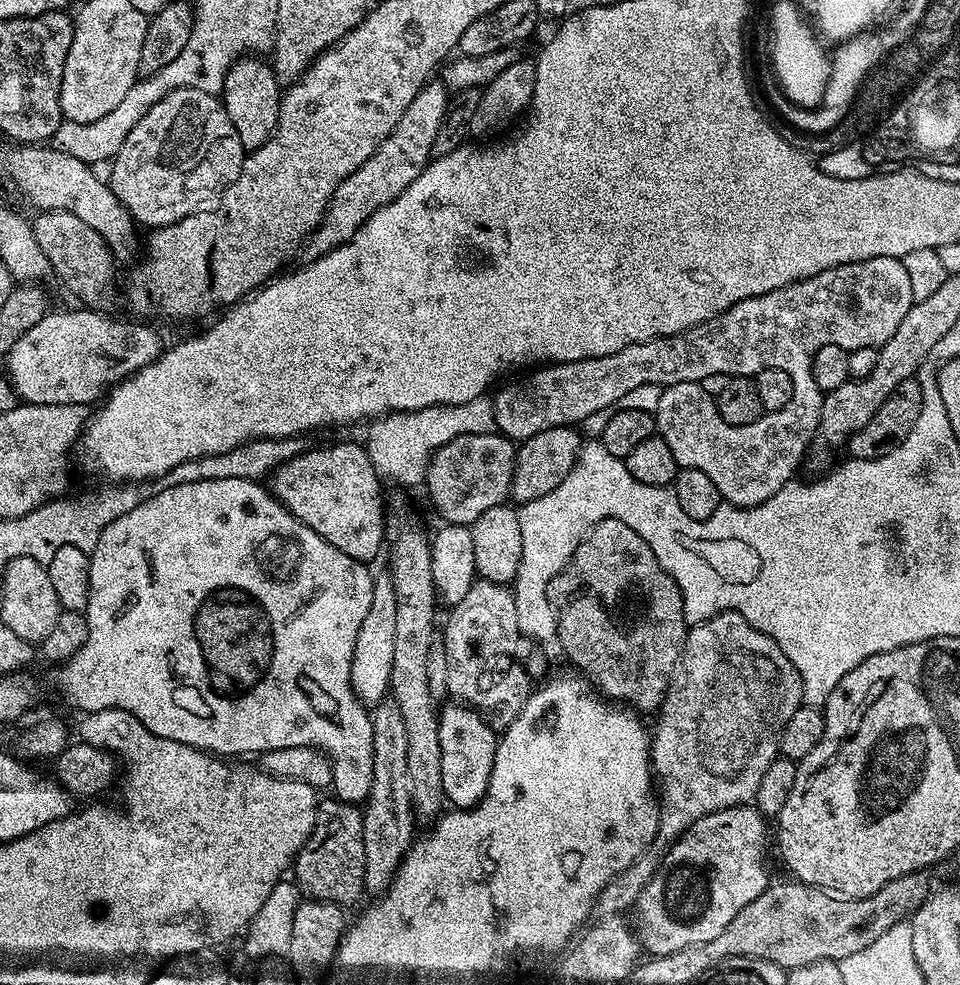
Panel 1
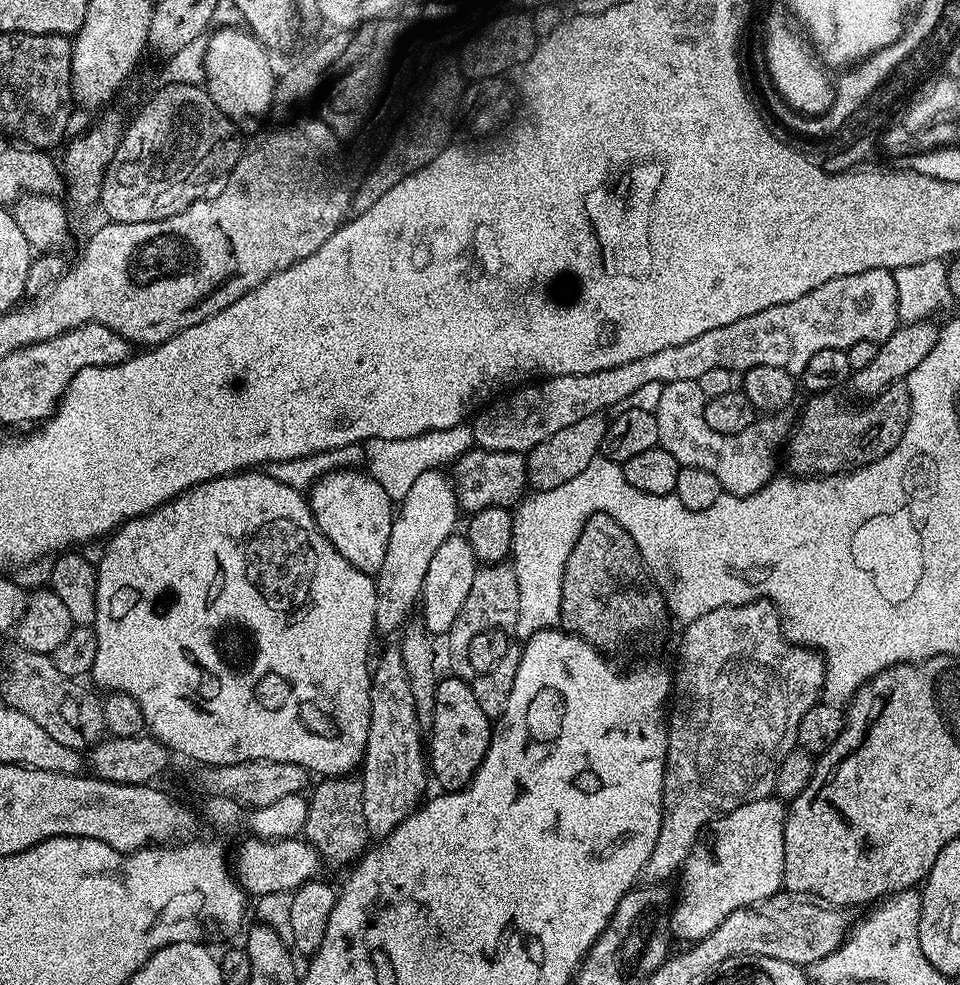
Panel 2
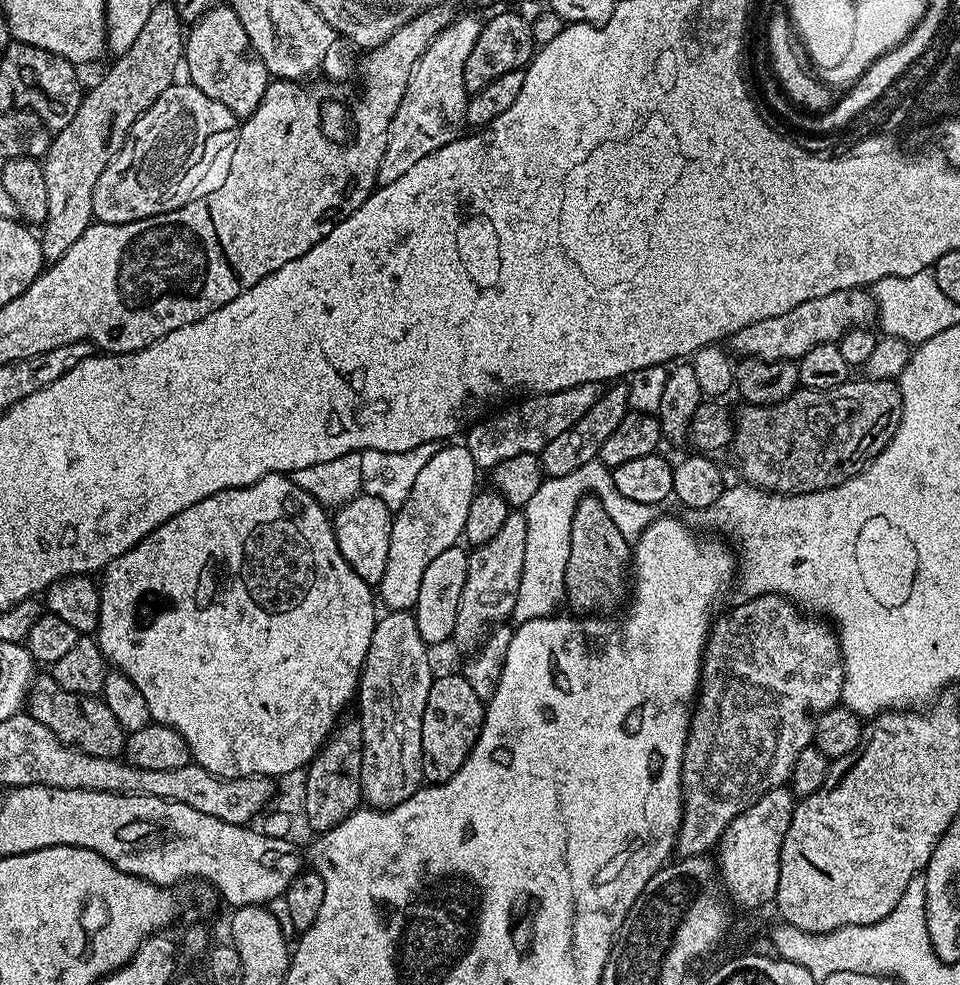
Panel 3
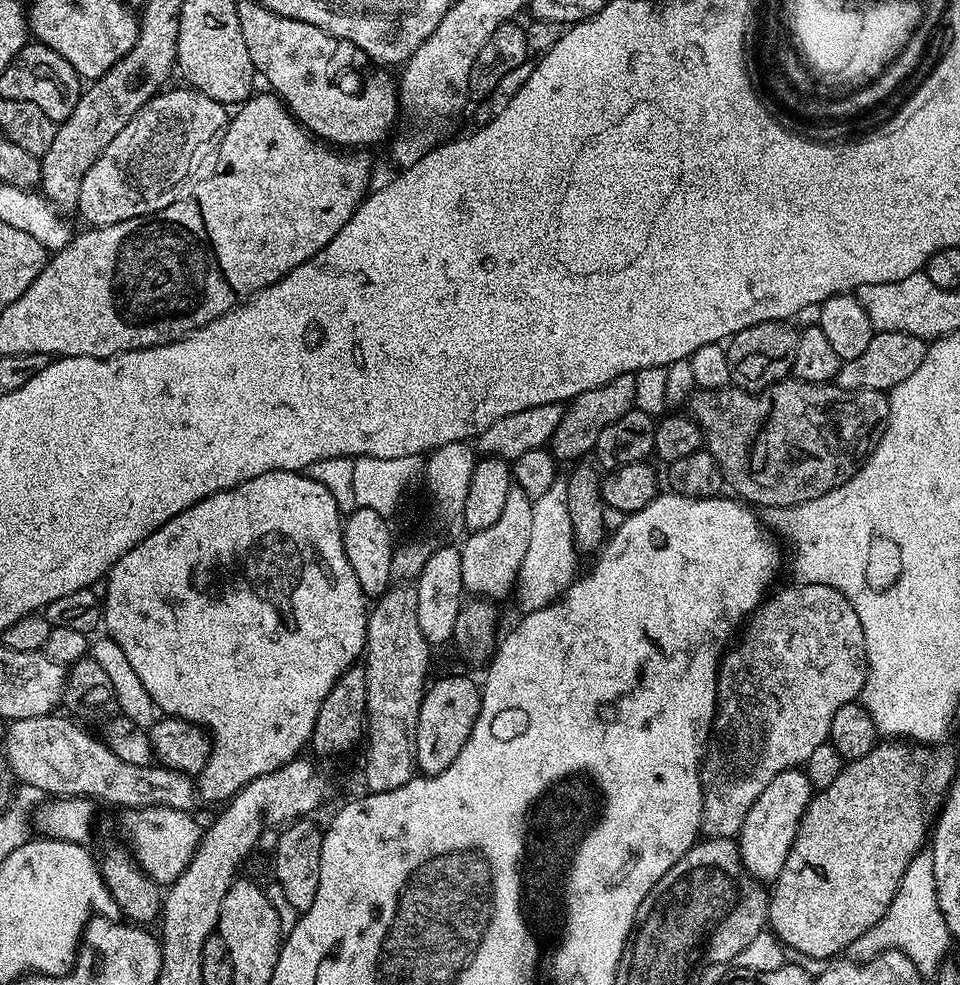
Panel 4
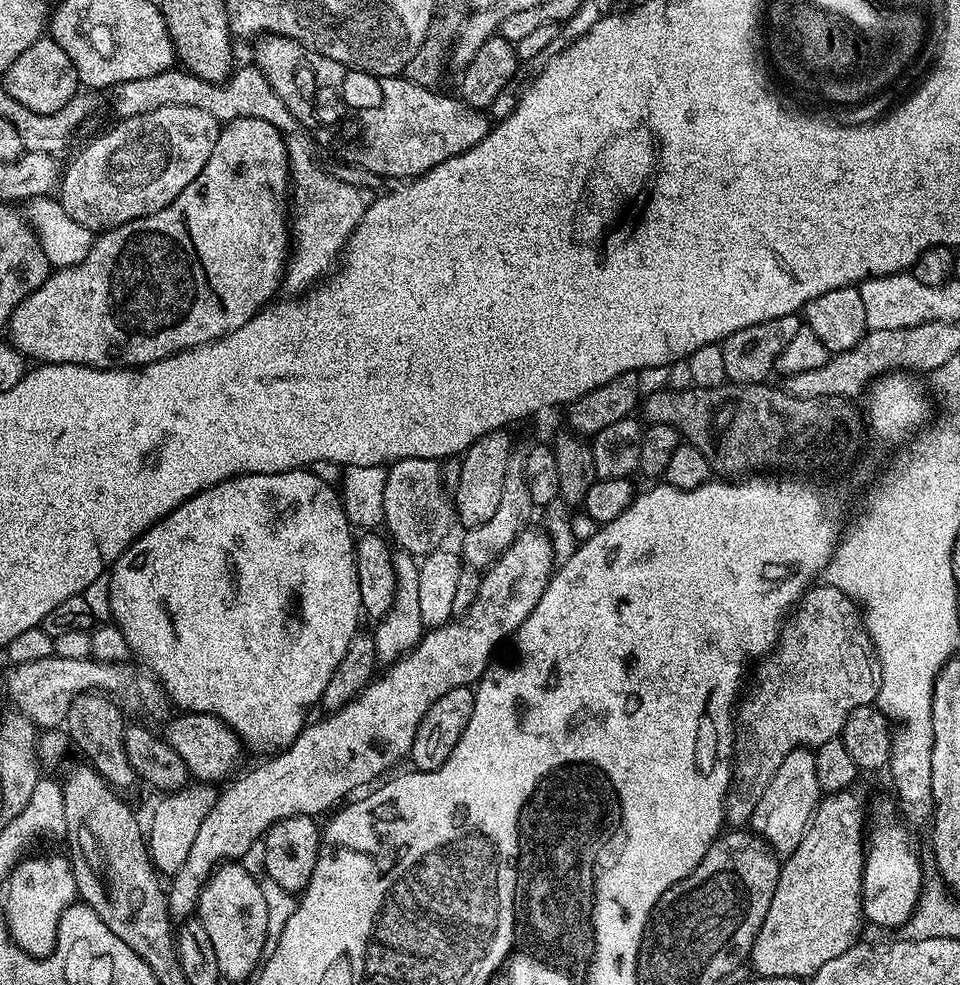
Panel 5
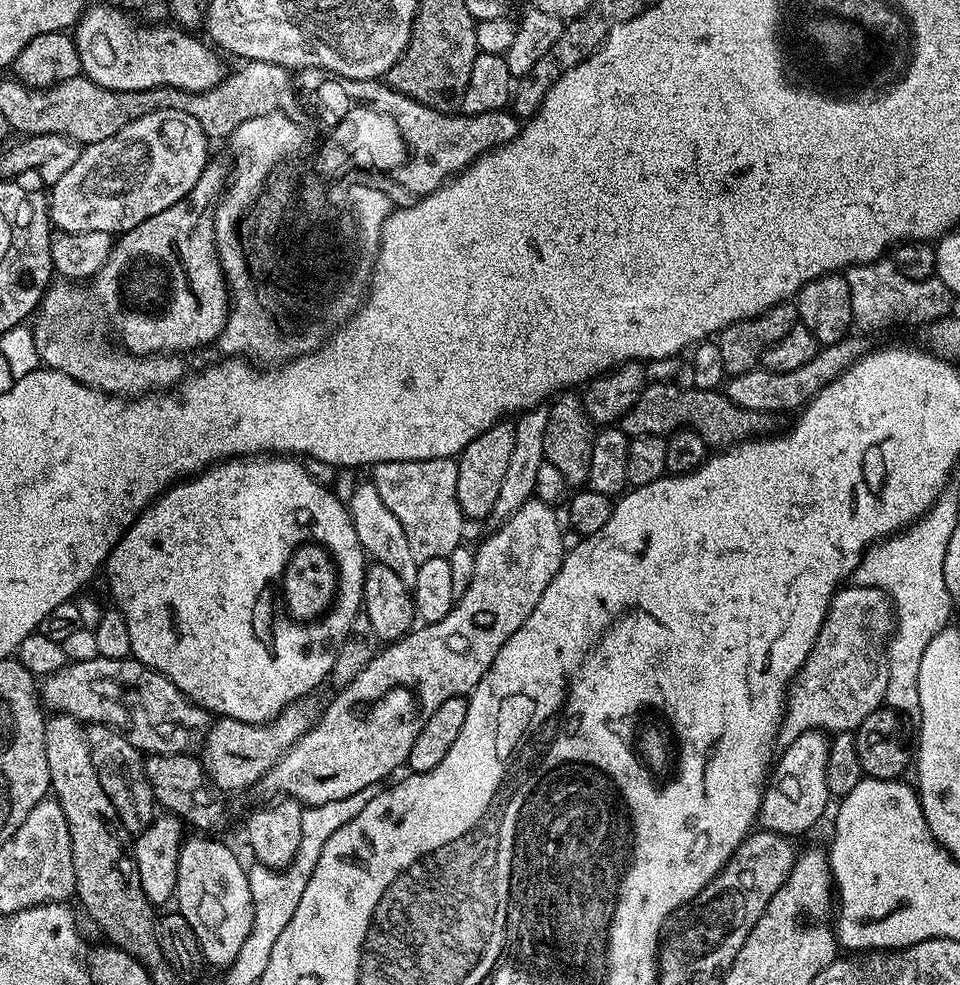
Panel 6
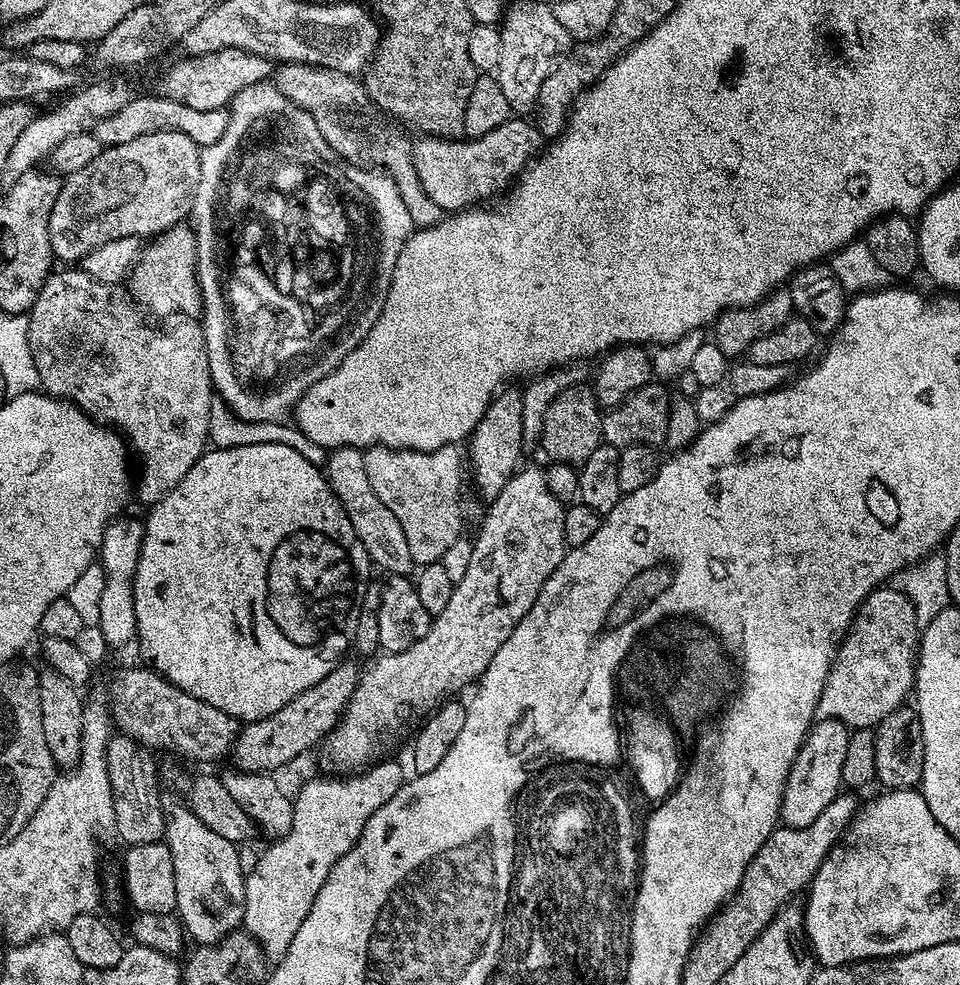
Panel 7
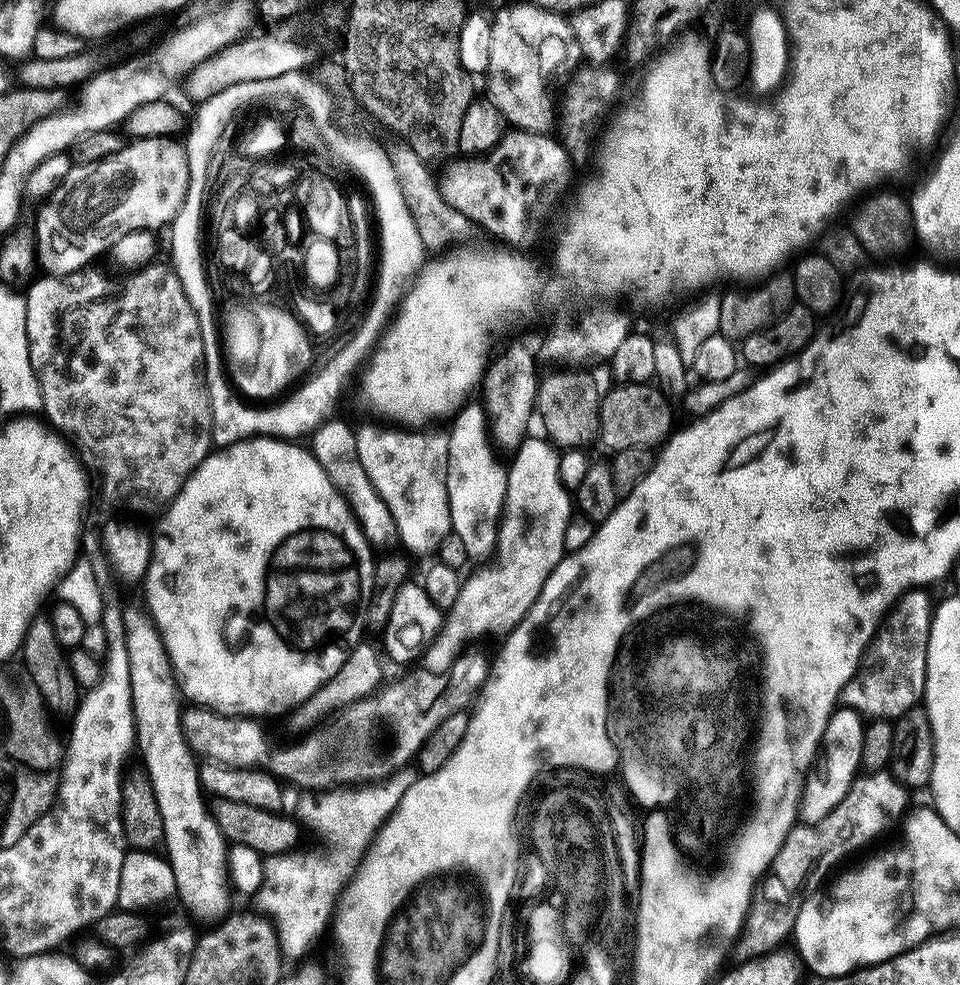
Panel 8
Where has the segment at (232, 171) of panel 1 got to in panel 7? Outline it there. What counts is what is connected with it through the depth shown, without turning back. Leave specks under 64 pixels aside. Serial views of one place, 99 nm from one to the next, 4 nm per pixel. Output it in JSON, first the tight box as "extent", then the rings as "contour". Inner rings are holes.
{"extent":[48,128,201,257],"contour":[[[157,128],[155,132],[130,138],[130,142],[105,147],[89,164],[81,166],[61,183],[48,223],[53,253],[57,257],[72,256],[75,252],[83,254],[105,240],[127,236],[150,238],[174,224],[178,218],[176,211],[183,204],[185,207],[196,187],[201,149],[189,136],[172,128]]]}

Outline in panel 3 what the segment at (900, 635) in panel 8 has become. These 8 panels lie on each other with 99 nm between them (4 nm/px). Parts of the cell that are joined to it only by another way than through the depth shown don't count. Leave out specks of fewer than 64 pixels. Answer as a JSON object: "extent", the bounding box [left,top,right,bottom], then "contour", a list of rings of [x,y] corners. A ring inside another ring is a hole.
{"extent":[674,592,844,857],"contour":[[[773,592],[765,596],[756,596],[752,600],[740,602],[737,608],[730,609],[725,616],[717,615],[713,619],[712,627],[708,633],[708,644],[704,647],[698,699],[692,710],[692,721],[688,727],[688,741],[684,747],[684,757],[682,758],[684,813],[682,814],[680,829],[676,835],[674,852],[677,857],[702,856],[711,853],[719,845],[726,826],[730,826],[730,822],[734,818],[738,818],[738,814],[742,814],[742,810],[754,806],[754,802],[758,802],[758,798],[762,798],[762,794],[766,794],[775,788],[785,787],[789,783],[799,760],[799,754],[813,743],[817,718],[826,714],[826,710],[835,708],[841,703],[840,695],[842,694],[843,681],[844,655],[840,649],[837,629],[827,619],[805,614],[786,596],[775,596]]]}

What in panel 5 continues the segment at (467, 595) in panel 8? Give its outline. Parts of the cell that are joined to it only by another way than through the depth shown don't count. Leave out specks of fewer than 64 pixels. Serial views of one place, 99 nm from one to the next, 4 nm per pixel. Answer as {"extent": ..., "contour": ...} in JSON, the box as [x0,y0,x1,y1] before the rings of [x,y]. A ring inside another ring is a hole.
{"extent":[167,527,554,917],"contour":[[[525,527],[516,541],[497,560],[488,565],[478,588],[478,596],[464,616],[452,618],[440,628],[427,629],[421,636],[419,644],[405,656],[394,661],[385,671],[388,672],[385,676],[377,675],[355,698],[346,702],[346,706],[342,706],[337,712],[328,712],[325,720],[320,720],[317,724],[309,723],[289,748],[269,755],[265,759],[268,760],[265,764],[250,769],[245,776],[237,775],[227,785],[229,788],[217,795],[210,814],[202,818],[202,826],[198,829],[193,844],[190,845],[190,854],[186,854],[186,862],[182,862],[182,870],[175,872],[167,885],[168,911],[173,917],[191,917],[196,912],[196,903],[200,900],[204,883],[209,880],[212,873],[225,862],[236,862],[244,858],[240,856],[246,855],[255,844],[257,847],[264,834],[278,821],[290,818],[292,815],[316,818],[320,816],[319,812],[331,813],[341,802],[359,793],[361,791],[359,788],[363,784],[371,785],[379,781],[385,775],[383,772],[395,760],[400,760],[403,756],[405,759],[411,753],[414,734],[418,734],[418,726],[426,710],[430,710],[430,706],[434,706],[434,702],[438,702],[442,694],[447,694],[455,688],[467,688],[479,681],[484,671],[488,669],[490,661],[497,655],[496,647],[503,640],[505,643],[515,634],[518,626],[526,622],[530,610],[538,606],[548,581],[552,579],[554,571],[552,543],[543,527],[532,527]]]}

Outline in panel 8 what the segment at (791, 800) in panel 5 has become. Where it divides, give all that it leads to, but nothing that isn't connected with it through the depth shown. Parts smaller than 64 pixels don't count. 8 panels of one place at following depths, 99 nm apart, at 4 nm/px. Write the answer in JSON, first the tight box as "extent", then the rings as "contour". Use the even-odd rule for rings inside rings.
{"extent":[799,706,866,824],"contour":[[[847,706],[837,707],[824,731],[824,742],[818,759],[813,763],[800,795],[799,819],[805,824],[822,822],[846,798],[852,781],[861,771],[861,760],[866,749],[866,720]]]}

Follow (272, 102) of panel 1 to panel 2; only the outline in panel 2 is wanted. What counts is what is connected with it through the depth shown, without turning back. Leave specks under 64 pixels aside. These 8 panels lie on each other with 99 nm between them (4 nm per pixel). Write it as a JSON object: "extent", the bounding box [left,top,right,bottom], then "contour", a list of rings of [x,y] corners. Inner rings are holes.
{"extent":[203,26,278,129],"contour":[[[220,26],[207,37],[203,87],[214,106],[218,106],[237,129],[259,129],[273,111],[278,72],[272,69],[272,60],[268,56],[271,56],[269,49],[244,26]]]}

